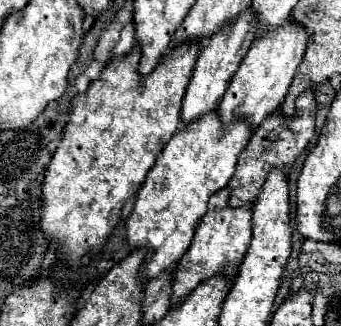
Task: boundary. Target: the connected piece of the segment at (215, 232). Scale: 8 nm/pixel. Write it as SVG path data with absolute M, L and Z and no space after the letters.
M223 187L211 195L209 211L197 225L189 251L177 263L177 271L173 275L173 305L177 305L185 295L189 295L191 289L195 289L201 281L215 277L219 271L225 271L227 275L235 275L235 271L239 271L237 267L241 265L251 241L251 215L253 203L237 209L229 207L229 187Z

